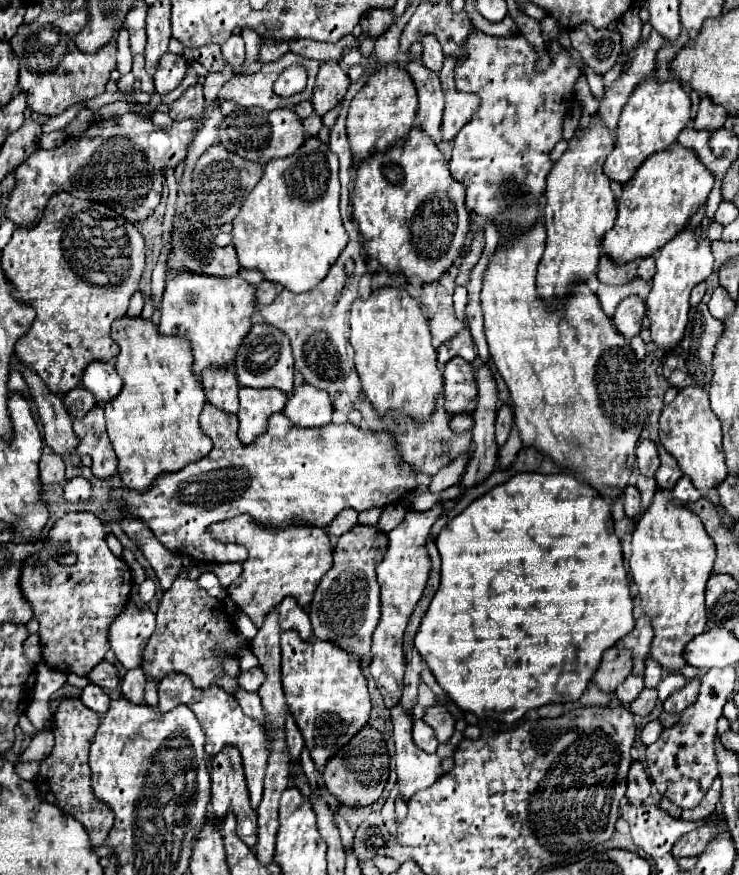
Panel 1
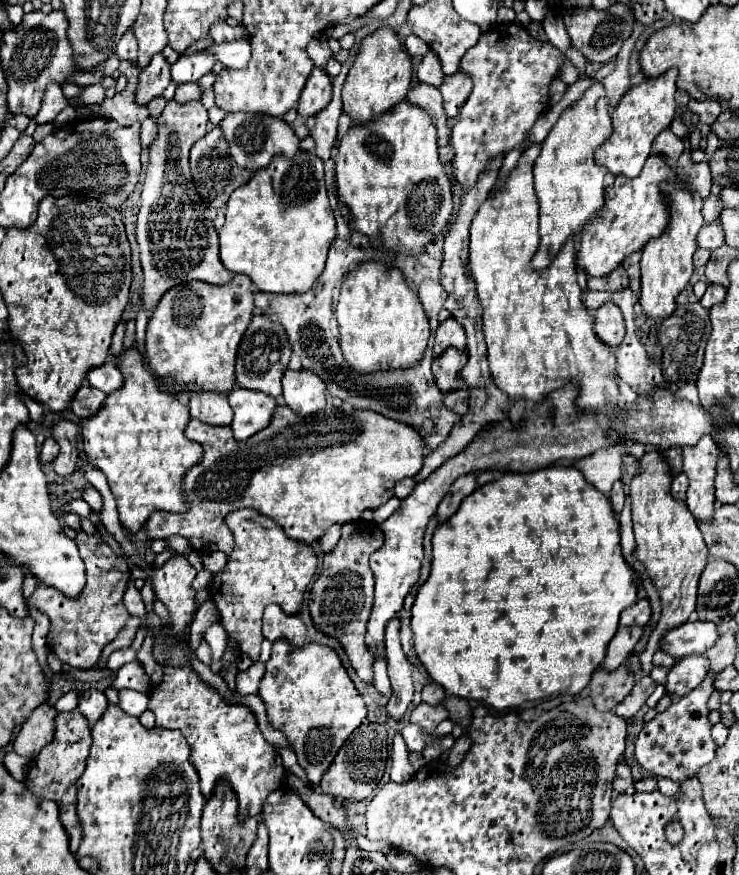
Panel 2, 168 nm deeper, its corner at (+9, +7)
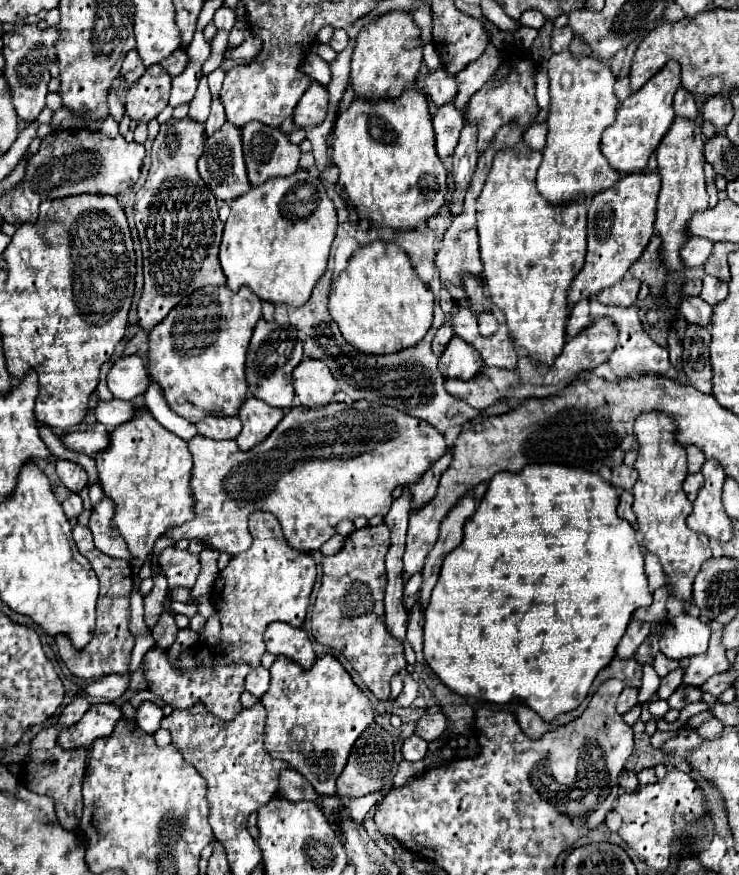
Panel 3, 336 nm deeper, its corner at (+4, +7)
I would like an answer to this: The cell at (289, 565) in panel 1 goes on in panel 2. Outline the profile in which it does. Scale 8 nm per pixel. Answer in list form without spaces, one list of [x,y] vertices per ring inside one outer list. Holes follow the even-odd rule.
[[[256,509],[232,511],[226,517],[226,525],[228,525],[228,529],[234,531],[236,547],[230,553],[224,571],[214,575],[214,585],[212,585],[210,595],[212,595],[212,601],[218,607],[220,623],[226,629],[226,633],[230,635],[230,639],[234,639],[238,643],[240,651],[244,655],[248,655],[252,659],[252,663],[256,663],[258,655],[260,655],[260,623],[262,623],[264,607],[270,605],[270,603],[276,603],[276,605],[280,605],[280,609],[286,615],[296,615],[302,607],[304,591],[306,591],[308,583],[312,581],[312,577],[316,573],[316,555],[312,553],[312,549],[306,543],[288,539],[284,529],[280,529],[272,519],[258,513]]]

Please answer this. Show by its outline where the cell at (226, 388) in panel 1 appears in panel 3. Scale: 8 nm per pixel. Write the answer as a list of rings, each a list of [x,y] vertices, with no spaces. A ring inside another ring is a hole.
[[[207,415],[197,425],[197,431],[211,439],[235,439],[241,431],[239,417],[219,417],[219,415]]]

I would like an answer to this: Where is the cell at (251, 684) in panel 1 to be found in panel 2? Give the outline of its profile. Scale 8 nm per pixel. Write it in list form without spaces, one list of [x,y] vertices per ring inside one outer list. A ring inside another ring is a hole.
[[[258,661],[258,663],[252,663],[246,671],[238,673],[236,691],[238,691],[240,695],[256,693],[256,691],[258,691],[258,685],[260,685],[260,681],[262,681],[262,677],[264,677],[264,671],[266,671],[264,663],[260,663],[260,661]]]

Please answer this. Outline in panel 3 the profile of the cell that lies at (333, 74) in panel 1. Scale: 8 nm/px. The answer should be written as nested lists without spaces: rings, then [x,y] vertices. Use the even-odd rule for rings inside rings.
[[[313,81],[309,91],[305,91],[301,101],[297,103],[293,121],[297,127],[303,127],[303,129],[315,127],[325,119],[327,107],[329,107],[329,93],[325,91],[325,85]]]

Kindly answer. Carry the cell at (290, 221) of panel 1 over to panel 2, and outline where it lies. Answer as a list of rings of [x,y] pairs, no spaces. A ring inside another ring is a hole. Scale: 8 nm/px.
[[[298,151],[292,159],[276,157],[270,167],[260,169],[252,179],[230,195],[226,205],[226,223],[218,231],[220,235],[220,261],[232,273],[248,275],[250,281],[262,293],[306,293],[320,277],[328,247],[336,237],[334,213],[328,203],[324,185],[324,163],[312,151]]]

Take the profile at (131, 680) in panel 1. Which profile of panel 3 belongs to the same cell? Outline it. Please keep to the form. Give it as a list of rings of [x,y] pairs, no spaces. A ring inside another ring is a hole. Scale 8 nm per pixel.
[[[143,701],[135,713],[135,721],[145,733],[155,733],[159,729],[161,717],[163,717],[163,709],[157,707],[153,701]]]

